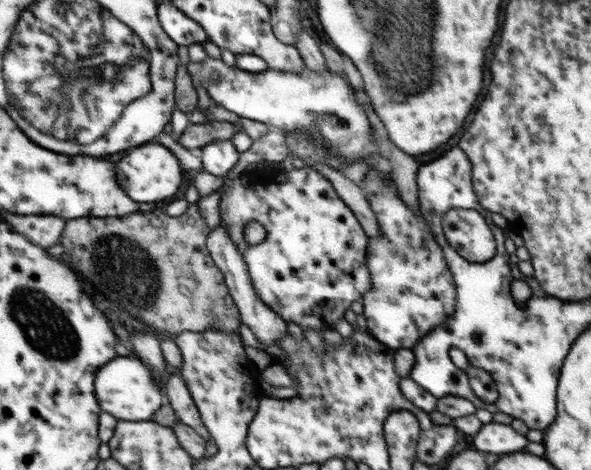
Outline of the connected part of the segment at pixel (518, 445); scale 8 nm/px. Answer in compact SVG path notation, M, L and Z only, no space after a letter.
M487 423L481 427L481 431L475 435L473 445L479 451L489 451L489 453L515 453L523 451L527 447L527 437L517 435L509 425L503 423Z

